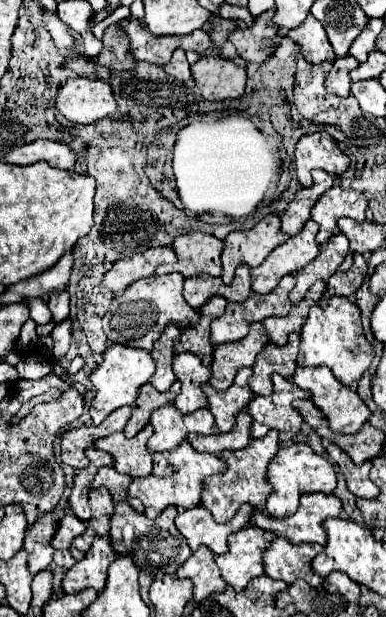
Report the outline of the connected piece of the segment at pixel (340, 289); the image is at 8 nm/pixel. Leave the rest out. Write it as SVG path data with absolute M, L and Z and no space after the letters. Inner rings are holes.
M337 272L329 278L327 286L329 286L329 294L335 294L335 296L351 296L357 292L357 288L361 286L363 278L359 280L353 280L353 276L347 276L347 272ZM345 274L345 278L343 278Z

